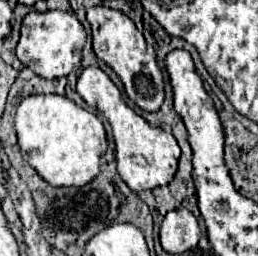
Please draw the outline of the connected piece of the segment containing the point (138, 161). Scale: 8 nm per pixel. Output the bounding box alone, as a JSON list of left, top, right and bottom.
[76,66,180,192]

